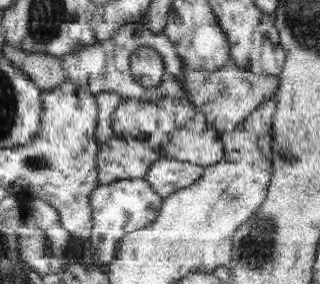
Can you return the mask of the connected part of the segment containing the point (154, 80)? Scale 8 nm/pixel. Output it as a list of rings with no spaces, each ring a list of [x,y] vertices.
[[[142,48],[132,58],[132,73],[143,86],[159,86],[165,74],[164,58],[153,48]]]

